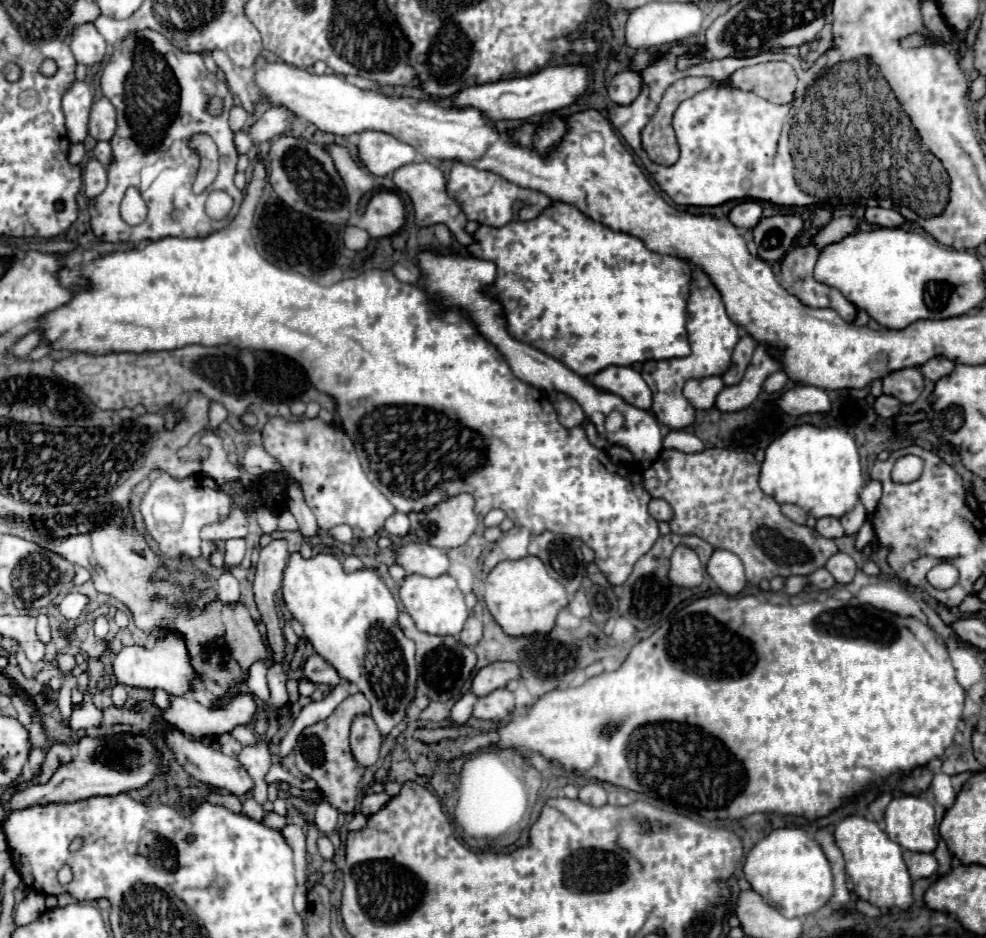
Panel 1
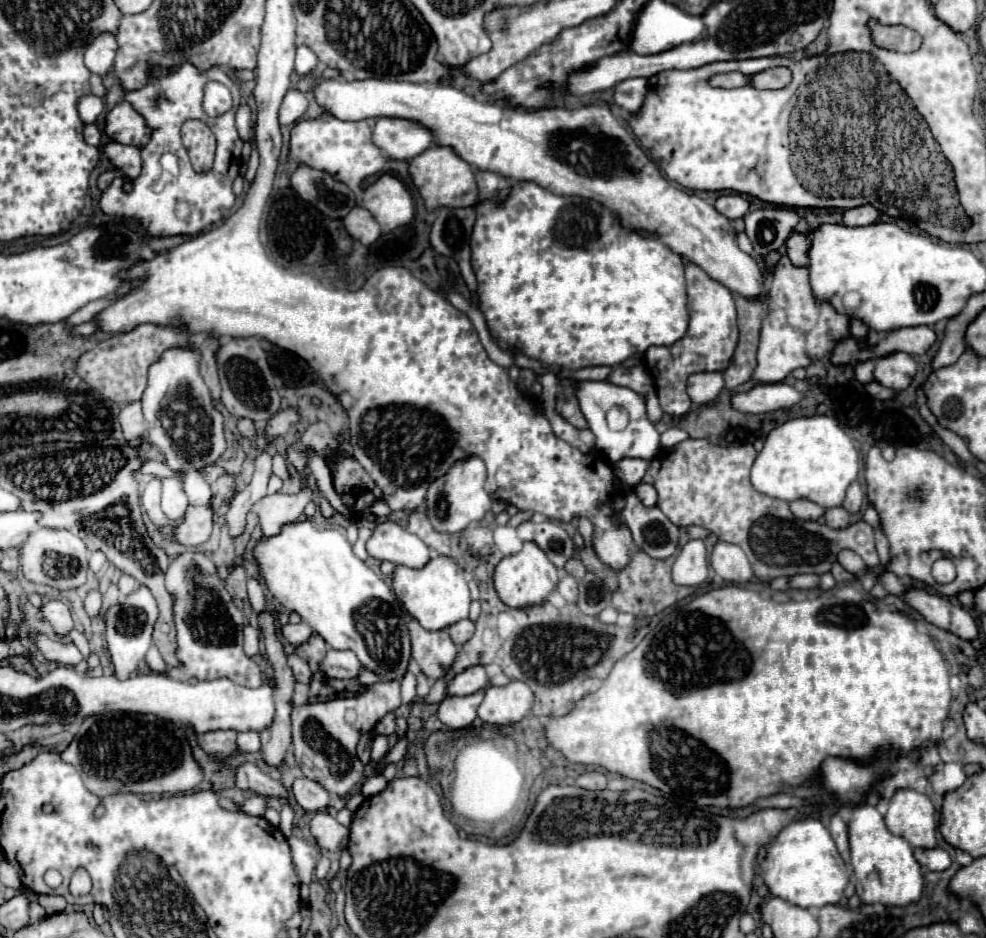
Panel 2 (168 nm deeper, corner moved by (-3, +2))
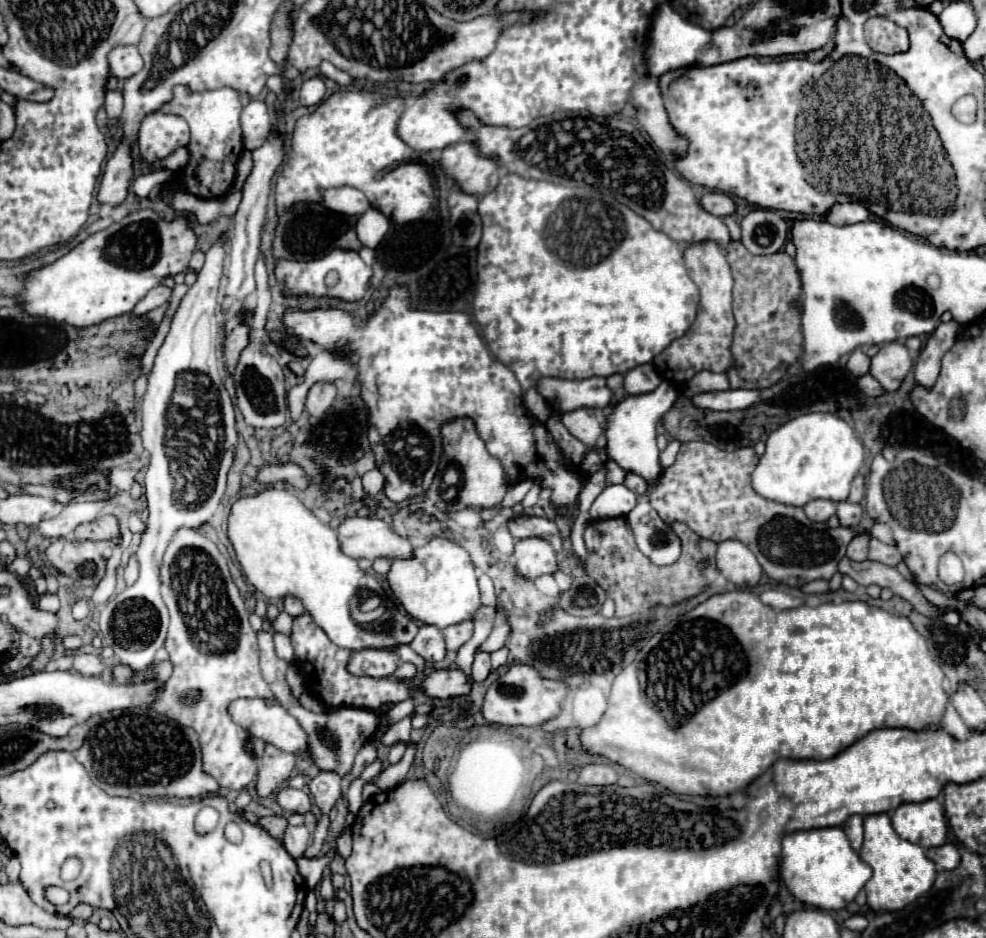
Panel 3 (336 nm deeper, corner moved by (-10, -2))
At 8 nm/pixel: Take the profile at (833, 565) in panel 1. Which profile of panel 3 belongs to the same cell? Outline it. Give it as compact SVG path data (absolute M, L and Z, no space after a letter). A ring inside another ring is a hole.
M870 533L856 535L850 541L850 545L848 545L846 557L848 559L854 559L854 561L866 561L866 555L868 555L868 539L870 539Z

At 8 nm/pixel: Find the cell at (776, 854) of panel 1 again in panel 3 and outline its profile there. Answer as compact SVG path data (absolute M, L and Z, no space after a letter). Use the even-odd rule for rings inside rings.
M840 827L792 831L784 835L780 877L788 891L802 903L826 911L844 909L846 903L854 901L870 875L872 869L852 851L850 841Z

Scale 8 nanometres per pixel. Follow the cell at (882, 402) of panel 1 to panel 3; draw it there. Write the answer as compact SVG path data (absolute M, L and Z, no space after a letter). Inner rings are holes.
M870 375L860 377L860 379L858 379L858 387L860 387L860 391L864 391L864 393L870 395L870 397L880 397L880 395L884 395L880 383L878 383L874 377L870 377Z

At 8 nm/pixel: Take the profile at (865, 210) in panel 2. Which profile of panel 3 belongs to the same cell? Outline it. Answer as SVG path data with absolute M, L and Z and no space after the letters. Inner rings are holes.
M862 203L834 205L826 215L826 221L830 221L832 225L854 225L868 219L870 219L870 211Z

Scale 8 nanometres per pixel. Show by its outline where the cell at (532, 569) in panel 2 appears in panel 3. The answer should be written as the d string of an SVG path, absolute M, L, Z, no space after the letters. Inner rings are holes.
M530 537L516 543L514 549L516 571L524 579L538 579L542 575L554 575L558 571L556 551L544 539Z

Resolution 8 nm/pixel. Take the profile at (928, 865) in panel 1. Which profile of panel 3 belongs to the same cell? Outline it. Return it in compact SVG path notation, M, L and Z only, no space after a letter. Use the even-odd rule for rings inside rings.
M946 843L942 847L932 847L926 851L926 855L936 863L938 869L944 869L944 871L952 871L960 863L960 855L952 843Z

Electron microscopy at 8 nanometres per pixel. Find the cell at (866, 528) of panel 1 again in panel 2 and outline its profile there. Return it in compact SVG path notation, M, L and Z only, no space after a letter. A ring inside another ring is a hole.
M685 439L685 441L677 443L675 447L661 451L653 459L651 469L647 471L643 481L651 483L657 489L657 507L671 519L671 523L675 523L677 527L699 525L699 527L705 527L711 533L715 533L721 541L739 545L745 551L755 577L765 583L769 583L775 577L783 577L783 575L787 575L787 577L799 575L799 573L823 575L831 569L831 565L835 563L835 555L841 549L851 549L857 555L861 555L869 569L875 569L879 565L879 555L875 551L875 537L873 537L871 525L867 525L865 521L857 521L845 529L831 529L817 521L797 519L789 511L787 501L773 499L773 497L767 497L767 495L755 491L749 483L749 471L751 471L755 457L757 457L757 451L753 449L753 445L719 447L719 445L711 445L705 439Z

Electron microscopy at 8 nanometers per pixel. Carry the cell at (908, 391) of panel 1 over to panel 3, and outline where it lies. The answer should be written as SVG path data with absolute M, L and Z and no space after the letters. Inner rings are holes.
M888 343L880 347L880 351L872 357L870 375L878 379L884 391L896 391L910 369L912 369L912 359L908 355L908 349L900 343Z

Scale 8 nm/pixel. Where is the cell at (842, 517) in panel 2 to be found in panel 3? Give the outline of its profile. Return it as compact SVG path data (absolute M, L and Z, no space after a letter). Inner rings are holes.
M840 501L838 503L838 519L842 527L856 527L862 519L862 507L850 501Z

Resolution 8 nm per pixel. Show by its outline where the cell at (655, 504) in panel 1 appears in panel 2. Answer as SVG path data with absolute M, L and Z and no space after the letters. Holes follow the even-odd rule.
M637 483L637 485L633 487L633 491L635 491L635 495L643 501L643 505L647 505L647 507L653 507L653 505L655 505L657 491L655 491L649 483Z

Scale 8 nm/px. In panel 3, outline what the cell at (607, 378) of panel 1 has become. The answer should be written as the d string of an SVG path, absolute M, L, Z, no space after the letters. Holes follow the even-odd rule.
M638 365L632 371L624 375L624 389L630 395L640 395L640 393L650 393L660 385L660 377L654 371L654 365Z

